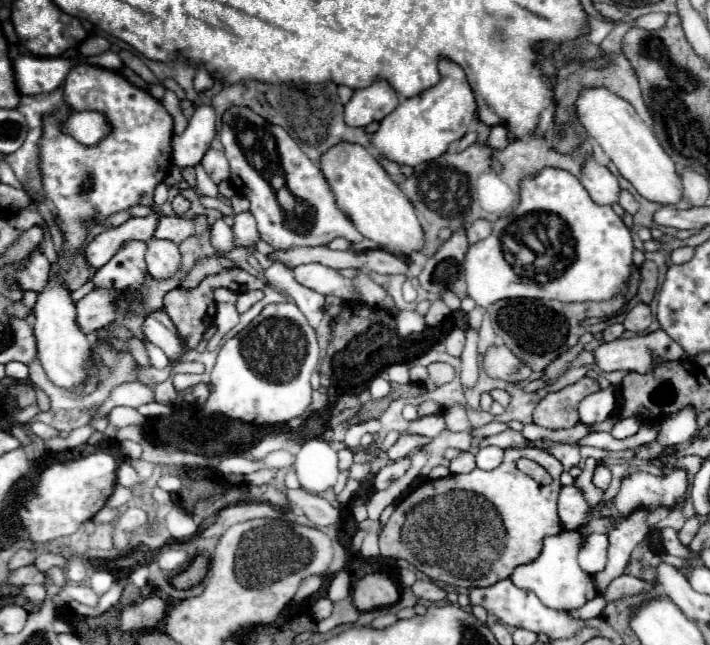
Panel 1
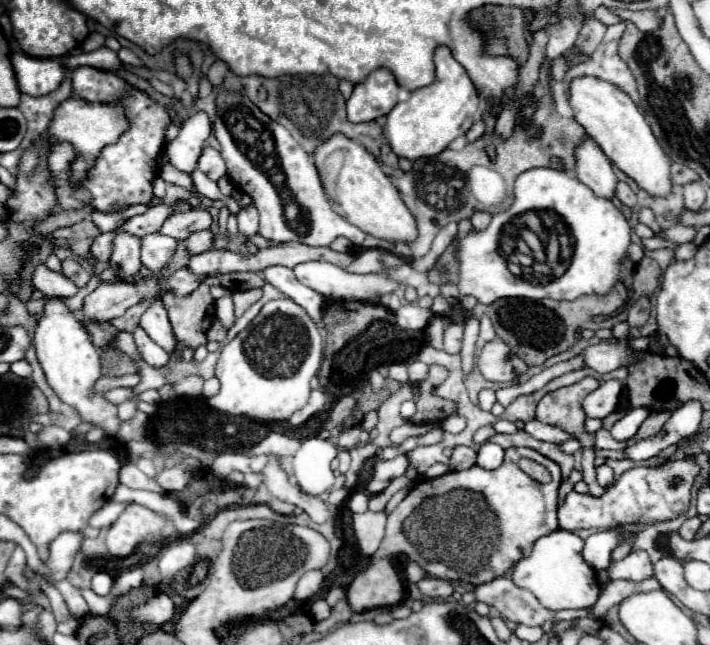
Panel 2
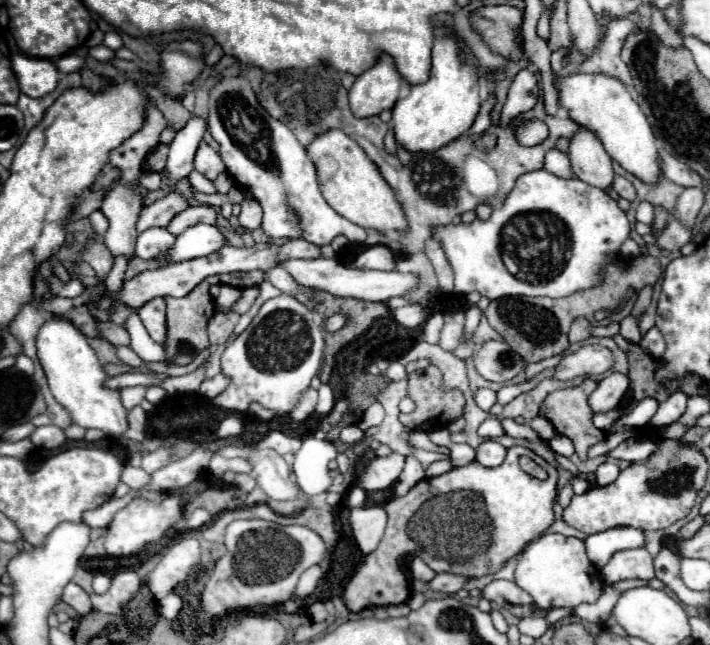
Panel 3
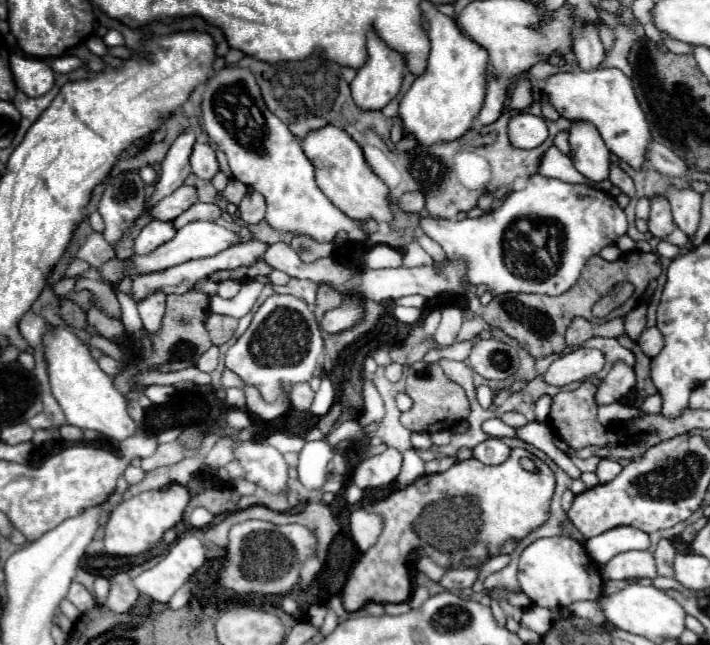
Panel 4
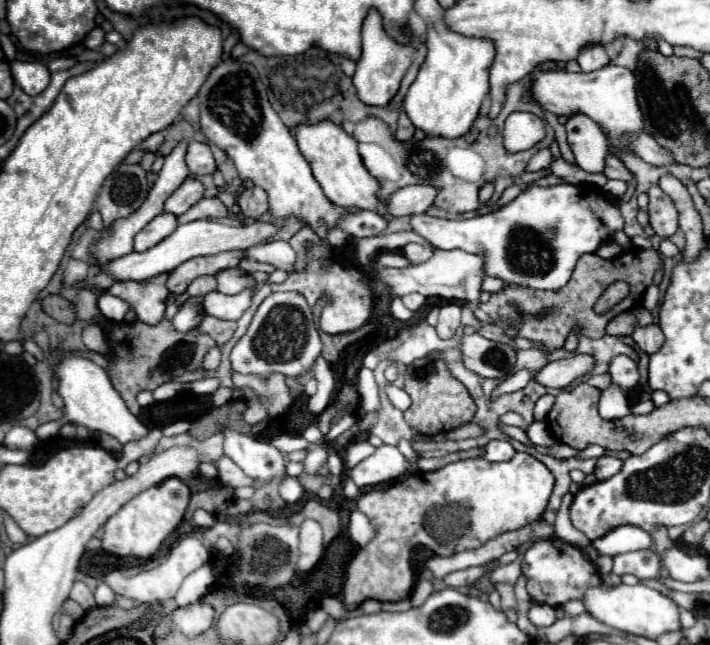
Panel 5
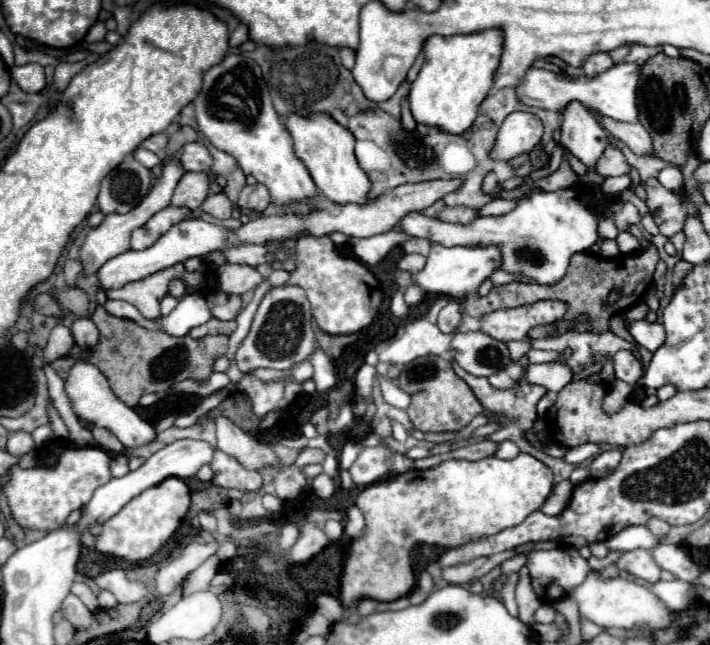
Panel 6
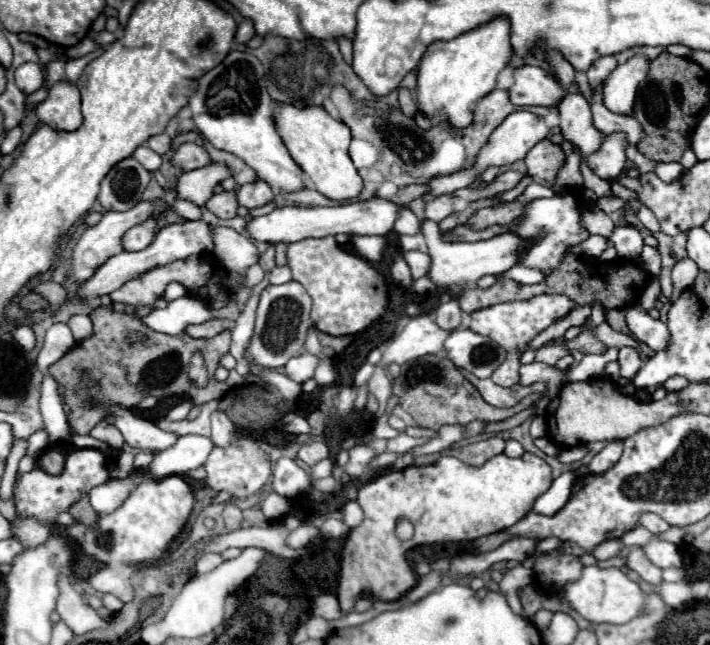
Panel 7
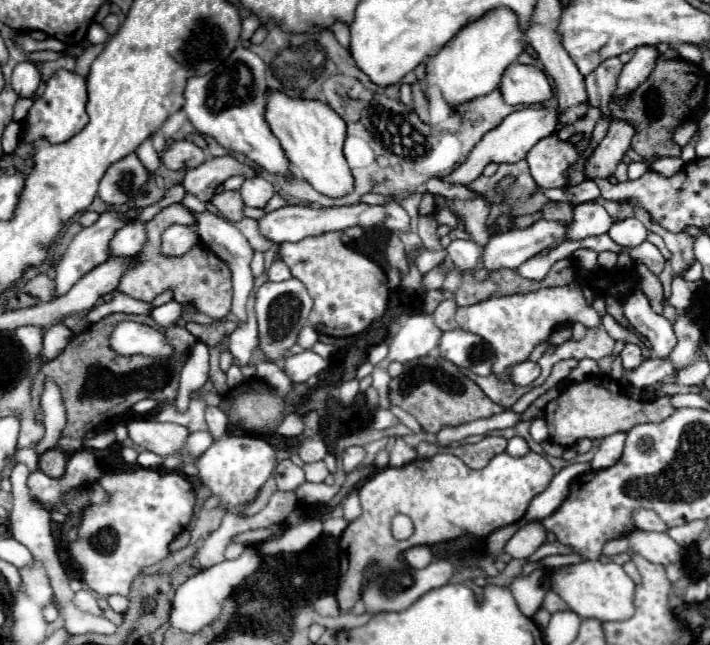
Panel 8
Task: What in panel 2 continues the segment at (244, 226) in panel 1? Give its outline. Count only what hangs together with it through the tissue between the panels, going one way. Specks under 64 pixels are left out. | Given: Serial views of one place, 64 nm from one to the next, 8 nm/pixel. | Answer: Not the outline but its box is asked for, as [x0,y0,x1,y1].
[238,204,258,236]

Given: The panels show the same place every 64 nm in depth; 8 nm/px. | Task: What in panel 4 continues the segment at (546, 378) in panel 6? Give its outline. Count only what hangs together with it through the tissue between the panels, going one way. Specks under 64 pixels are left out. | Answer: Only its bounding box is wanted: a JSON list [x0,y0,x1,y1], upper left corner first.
[542,348,604,386]

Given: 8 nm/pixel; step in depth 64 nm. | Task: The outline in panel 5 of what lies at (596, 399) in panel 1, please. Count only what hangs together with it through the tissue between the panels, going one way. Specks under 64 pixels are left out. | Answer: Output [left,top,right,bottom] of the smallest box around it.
[610,356,638,390]

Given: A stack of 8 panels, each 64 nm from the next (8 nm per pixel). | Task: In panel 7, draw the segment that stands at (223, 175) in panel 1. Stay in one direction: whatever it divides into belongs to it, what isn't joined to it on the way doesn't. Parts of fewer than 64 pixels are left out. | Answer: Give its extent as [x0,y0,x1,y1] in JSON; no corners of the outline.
[170,142,212,172]

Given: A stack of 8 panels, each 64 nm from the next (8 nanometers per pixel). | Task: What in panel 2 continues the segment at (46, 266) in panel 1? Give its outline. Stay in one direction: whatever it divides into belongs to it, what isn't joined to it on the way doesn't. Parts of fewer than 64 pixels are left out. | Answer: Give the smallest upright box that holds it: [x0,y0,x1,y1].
[34,264,78,298]

